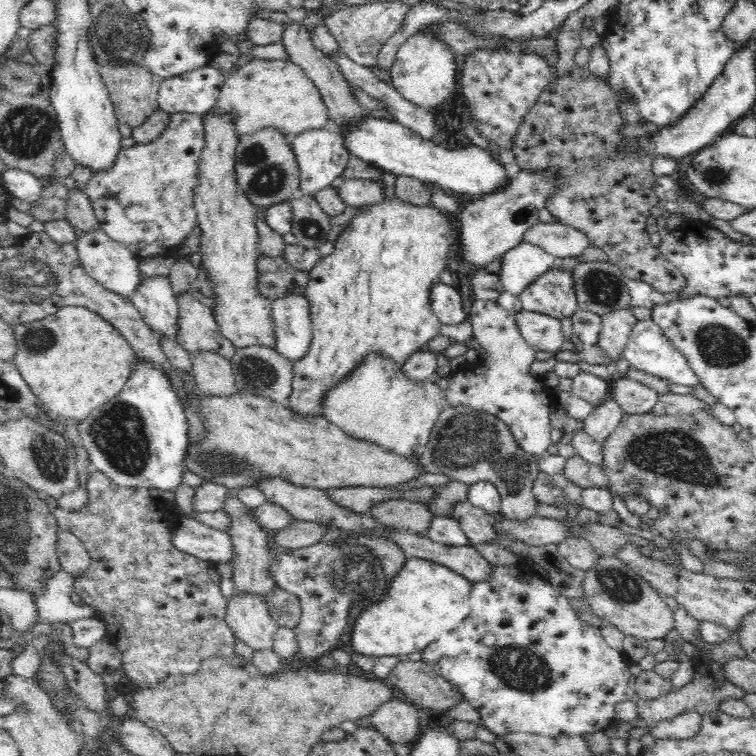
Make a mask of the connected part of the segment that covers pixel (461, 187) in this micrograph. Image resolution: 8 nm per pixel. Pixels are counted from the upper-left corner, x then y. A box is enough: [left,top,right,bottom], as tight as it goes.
[342,114,510,194]

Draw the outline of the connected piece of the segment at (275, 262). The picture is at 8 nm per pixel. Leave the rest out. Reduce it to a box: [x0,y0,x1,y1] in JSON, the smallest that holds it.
[258,256,296,302]

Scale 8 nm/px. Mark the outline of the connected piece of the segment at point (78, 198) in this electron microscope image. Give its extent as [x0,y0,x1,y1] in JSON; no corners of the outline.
[66,188,100,232]

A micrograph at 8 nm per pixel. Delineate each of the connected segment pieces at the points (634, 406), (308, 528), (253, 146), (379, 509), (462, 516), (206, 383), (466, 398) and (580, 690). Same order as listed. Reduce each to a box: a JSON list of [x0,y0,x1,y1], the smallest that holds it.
[[610,376,660,414],[272,520,330,550],[234,128,300,212],[368,498,434,534],[452,500,496,544],[190,352,238,396],[446,300,558,456],[422,564,636,738]]

